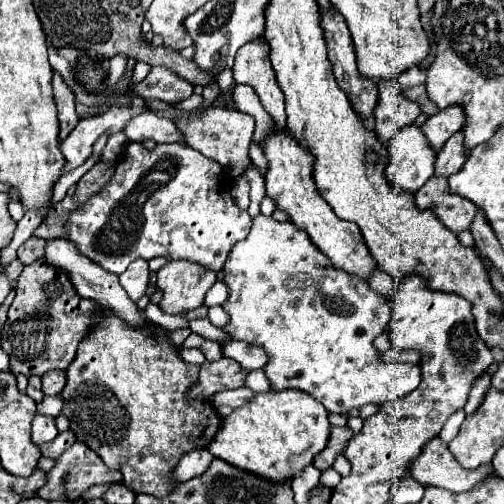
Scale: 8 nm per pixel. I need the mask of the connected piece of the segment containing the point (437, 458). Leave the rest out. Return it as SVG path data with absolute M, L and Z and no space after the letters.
M437 437L437 439L431 439L425 445L423 453L413 461L411 475L423 487L433 485L433 487L455 491L455 493L463 493L463 491L469 491L471 487L483 483L481 479L495 475L495 471L493 471L491 463L487 463L475 471L463 469L455 461L455 457L447 449L447 445L443 447L441 439Z

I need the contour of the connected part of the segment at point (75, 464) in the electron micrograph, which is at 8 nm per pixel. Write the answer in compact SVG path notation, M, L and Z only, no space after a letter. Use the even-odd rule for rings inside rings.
M75 441L55 463L55 467L47 473L47 485L39 489L39 497L53 501L53 499L63 499L63 501L75 501L79 499L81 493L85 493L93 485L101 483L119 483L123 479L121 471L111 471L95 451L91 451L85 443Z

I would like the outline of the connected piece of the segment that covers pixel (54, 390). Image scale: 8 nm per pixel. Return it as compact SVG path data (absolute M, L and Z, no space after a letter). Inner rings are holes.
M53 370L43 375L41 380L44 395L55 396L61 394L66 384L66 375L64 371Z

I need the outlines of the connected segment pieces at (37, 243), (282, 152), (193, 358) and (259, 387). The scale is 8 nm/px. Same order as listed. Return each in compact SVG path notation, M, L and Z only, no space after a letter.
M31 237L17 249L17 259L23 265L31 265L31 263L43 259L43 251L45 251L45 239Z
M273 131L263 145L263 153L269 159L269 169L265 175L267 195L273 197L277 207L289 215L293 225L307 231L307 235L311 237L315 247L319 251L323 251L337 269L341 269L349 275L357 275L363 281L369 281L377 263L369 253L359 227L351 221L339 221L337 215L333 213L333 209L329 207L329 203L325 203L321 193L317 191L317 187L313 183L311 153L305 151L305 147L301 147L287 131L281 131L281 133Z
M177 347L177 355L185 361L185 363L191 363L191 365L201 365L205 361L203 353L199 349L185 349L185 347Z
M257 369L257 371L251 371L249 377L247 377L247 383L245 387L249 387L251 391L255 393L261 393L261 391L271 391L271 385L269 385L269 379L265 375L263 369Z

